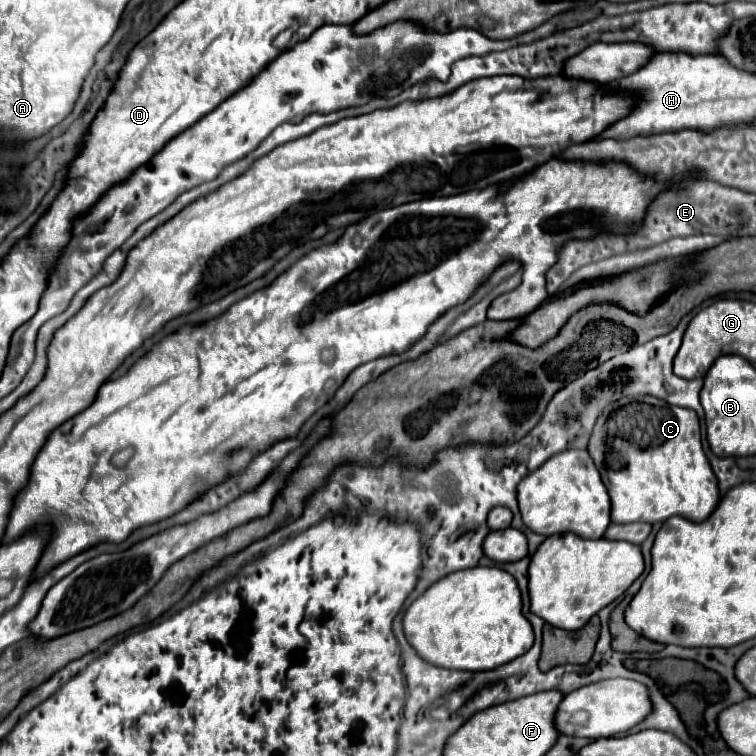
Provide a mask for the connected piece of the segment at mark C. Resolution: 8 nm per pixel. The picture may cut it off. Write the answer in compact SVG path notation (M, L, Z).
M640 394L634 402L610 410L604 424L604 432L594 432L588 442L588 452L594 456L594 464L600 470L610 494L612 522L664 522L670 516L684 516L692 522L702 522L712 514L720 500L718 480L708 464L708 458L700 444L700 422L694 410L672 406L656 396Z

